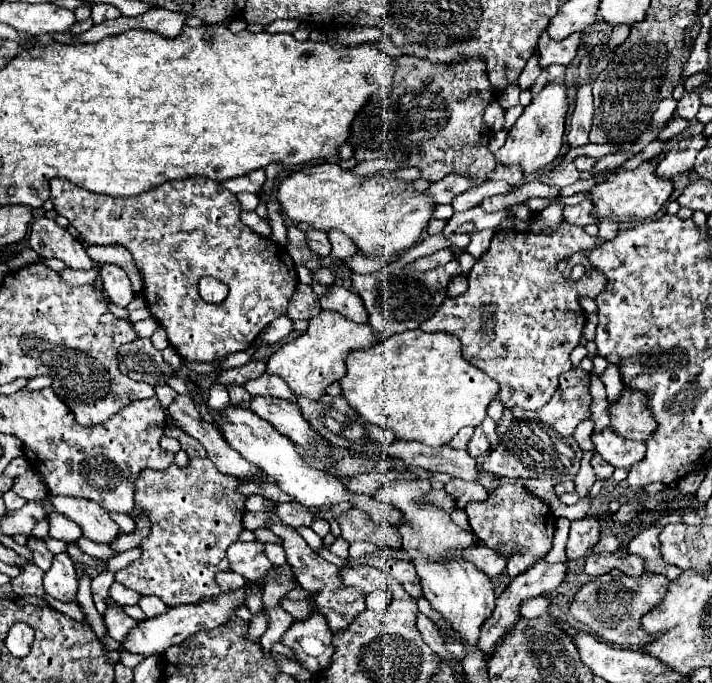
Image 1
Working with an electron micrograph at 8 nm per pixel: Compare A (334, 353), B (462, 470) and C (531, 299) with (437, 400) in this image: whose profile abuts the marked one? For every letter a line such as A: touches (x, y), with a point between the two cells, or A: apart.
A: touches (352, 350)
B: touches (422, 443)
C: touches (465, 358)

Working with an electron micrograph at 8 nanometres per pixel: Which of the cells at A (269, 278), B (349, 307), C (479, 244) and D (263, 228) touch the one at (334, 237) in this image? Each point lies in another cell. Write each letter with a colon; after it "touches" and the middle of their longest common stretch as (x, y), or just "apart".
A: apart
B: apart
C: apart
D: apart

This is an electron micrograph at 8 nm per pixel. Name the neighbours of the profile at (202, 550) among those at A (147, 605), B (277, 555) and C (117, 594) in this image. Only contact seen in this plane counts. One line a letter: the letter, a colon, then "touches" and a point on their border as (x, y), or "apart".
A: touches (159, 598)
B: apart
C: touches (128, 587)

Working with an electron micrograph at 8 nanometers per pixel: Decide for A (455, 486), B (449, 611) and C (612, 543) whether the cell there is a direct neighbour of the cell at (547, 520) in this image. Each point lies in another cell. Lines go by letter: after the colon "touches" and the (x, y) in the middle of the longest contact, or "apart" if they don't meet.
A: touches (476, 501)
B: touches (475, 535)
C: apart

